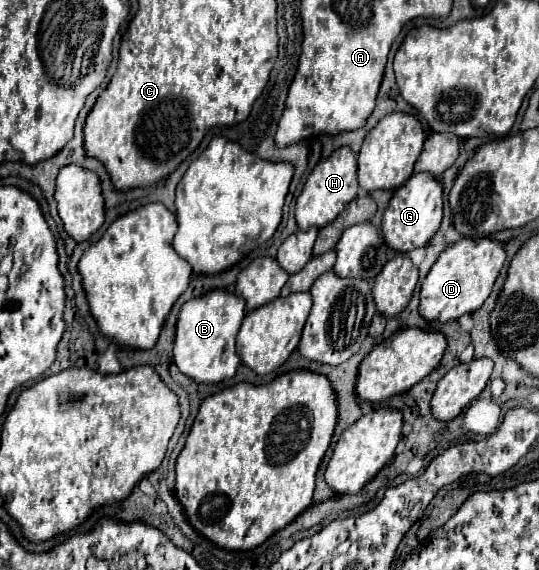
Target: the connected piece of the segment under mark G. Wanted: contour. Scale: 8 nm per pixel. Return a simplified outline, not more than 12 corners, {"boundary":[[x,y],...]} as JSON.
{"boundary":[[415,173],[383,213],[385,245],[409,253],[441,225],[443,185]]}

